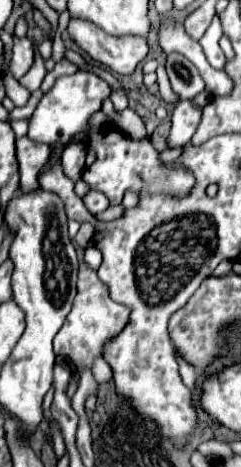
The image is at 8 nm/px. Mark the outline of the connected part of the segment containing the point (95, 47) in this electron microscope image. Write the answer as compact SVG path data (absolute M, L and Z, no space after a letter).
M70 20L68 32L72 40L92 58L100 60L100 64L108 66L116 74L132 74L136 66L146 58L148 44L146 38L126 36L114 38L104 30L84 20Z

